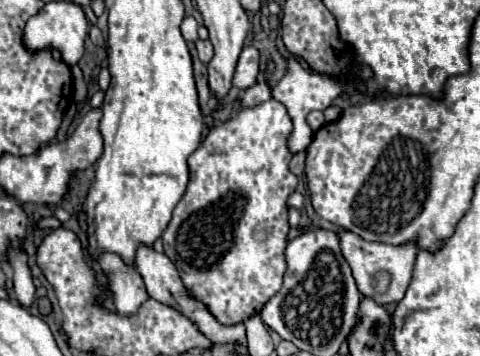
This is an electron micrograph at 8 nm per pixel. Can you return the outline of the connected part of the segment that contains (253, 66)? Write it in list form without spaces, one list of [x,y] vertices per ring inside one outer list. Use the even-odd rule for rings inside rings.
[[[248,45],[242,49],[240,59],[238,59],[238,67],[234,73],[234,87],[238,89],[248,89],[256,83],[260,71],[260,53],[256,47]]]

